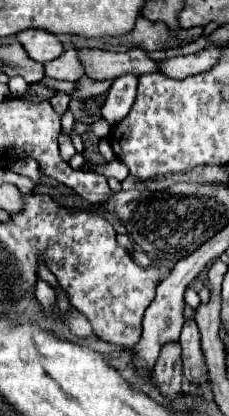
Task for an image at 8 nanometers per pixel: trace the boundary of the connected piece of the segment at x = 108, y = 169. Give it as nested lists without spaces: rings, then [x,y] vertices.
[[[112,160],[110,164],[104,164],[104,166],[90,166],[86,170],[94,170],[94,172],[100,172],[102,176],[106,178],[116,178],[116,180],[124,180],[126,176],[126,170],[124,170],[124,164],[120,160]]]

